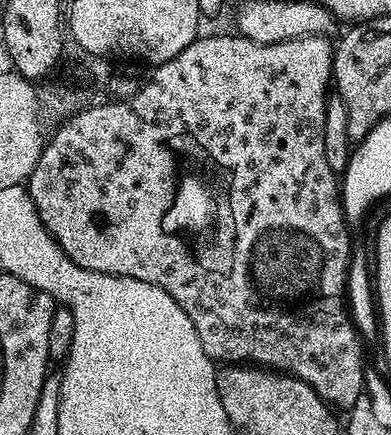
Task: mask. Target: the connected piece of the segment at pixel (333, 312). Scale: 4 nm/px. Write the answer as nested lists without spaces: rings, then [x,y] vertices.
[[[238,33],[231,34],[232,36],[205,35],[196,37],[185,49],[181,49],[181,53],[177,57],[158,64],[152,70],[155,72],[152,73],[151,80],[144,87],[142,84],[131,98],[106,101],[103,105],[87,108],[58,124],[59,128],[56,129],[55,136],[52,134],[44,143],[40,159],[25,183],[27,191],[35,203],[35,215],[43,222],[42,230],[55,239],[60,249],[77,265],[81,265],[81,269],[89,269],[106,275],[133,277],[137,281],[145,281],[149,285],[158,285],[161,289],[165,289],[165,293],[169,293],[169,297],[173,297],[173,301],[177,301],[177,305],[181,305],[181,309],[185,313],[189,313],[189,321],[193,321],[193,325],[197,329],[197,337],[201,337],[201,345],[205,349],[205,353],[216,364],[258,365],[272,371],[282,371],[285,375],[291,375],[295,379],[308,383],[321,396],[323,402],[332,408],[350,409],[357,401],[357,397],[361,397],[365,393],[365,387],[363,387],[363,346],[365,343],[352,322],[351,312],[348,310],[348,297],[345,294],[347,272],[351,261],[352,236],[349,234],[347,216],[343,214],[341,183],[337,178],[337,172],[329,169],[329,161],[325,161],[325,109],[329,98],[327,87],[329,91],[333,83],[331,66],[335,60],[332,40],[325,35],[302,35],[280,43],[258,43],[249,41],[244,35]]]

